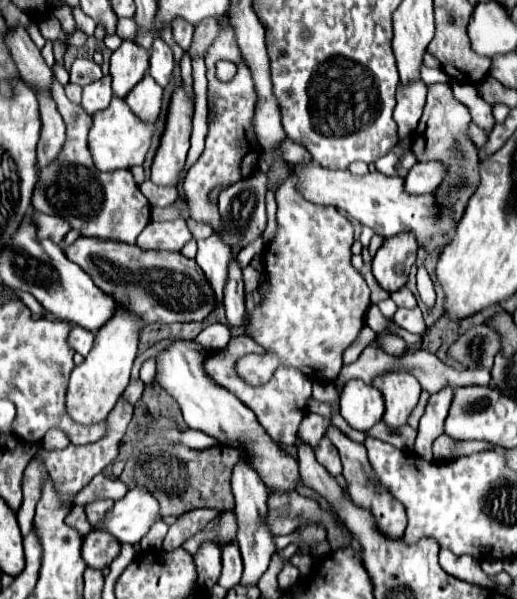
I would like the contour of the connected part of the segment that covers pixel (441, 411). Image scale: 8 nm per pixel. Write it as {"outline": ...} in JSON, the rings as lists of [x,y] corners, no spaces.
{"outline":[[[442,389],[440,393],[430,395],[426,411],[420,419],[414,451],[427,461],[433,460],[432,443],[434,443],[434,439],[444,433],[444,419],[448,415],[450,401],[452,401],[452,389]]]}

